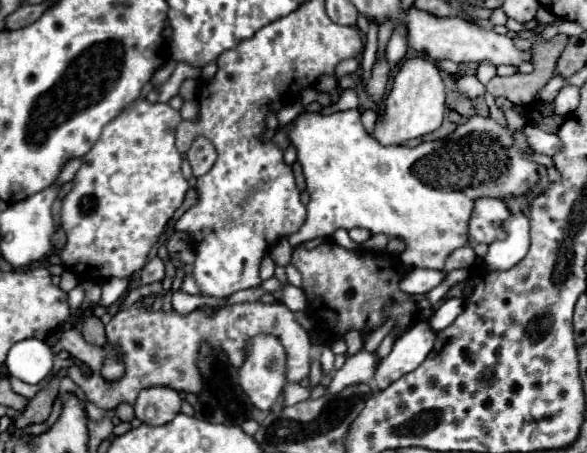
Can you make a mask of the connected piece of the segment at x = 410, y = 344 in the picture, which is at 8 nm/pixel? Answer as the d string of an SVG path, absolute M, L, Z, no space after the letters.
M425 321L415 323L403 335L399 335L393 345L393 351L379 361L375 373L375 387L371 389L371 393L381 393L405 373L415 371L433 349L433 341L435 333L427 327Z

